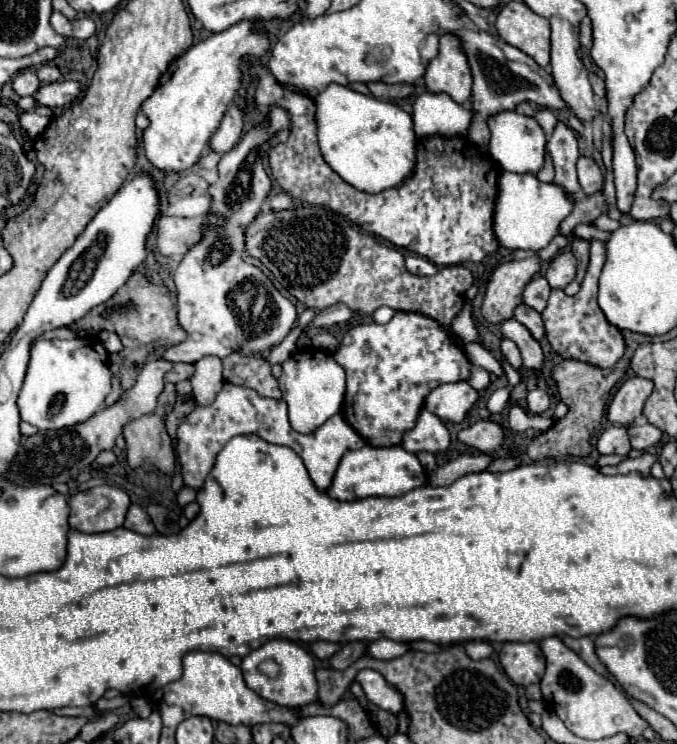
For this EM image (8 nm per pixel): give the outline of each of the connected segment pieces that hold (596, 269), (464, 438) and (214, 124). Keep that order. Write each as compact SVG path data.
M592 240L590 242L590 264L588 264L588 272L586 278L582 282L582 288L576 296L566 296L562 290L552 290L548 306L542 312L542 320L544 320L544 328L546 328L546 338L552 346L552 350L556 354L560 354L562 358L572 358L572 360L580 360L598 368L610 368L614 366L622 354L624 354L624 338L622 332L618 328L614 328L604 312L600 310L598 302L596 302L596 294L598 294L598 276L602 272L602 266L606 262L606 248L600 240Z
M478 420L470 428L460 430L458 438L460 442L478 448L484 454L494 454L504 442L504 432L502 432L502 426L496 422Z
M238 22L188 48L168 66L154 94L142 102L142 114L150 120L150 126L142 132L142 144L146 158L156 170L180 174L198 162L210 136L216 132L226 106L240 88L242 58L260 58L266 50L268 38L258 30L258 24Z

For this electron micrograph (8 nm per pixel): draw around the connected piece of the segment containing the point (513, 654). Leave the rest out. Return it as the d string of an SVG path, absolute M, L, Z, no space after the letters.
M506 642L500 650L500 664L518 686L540 682L546 670L546 660L538 642Z

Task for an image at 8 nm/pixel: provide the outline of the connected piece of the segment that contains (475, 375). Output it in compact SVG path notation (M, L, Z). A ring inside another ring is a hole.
M472 366L472 368L470 368L468 384L470 384L474 390L482 390L482 388L486 388L488 382L490 382L490 374L488 374L484 368L480 368L480 366Z

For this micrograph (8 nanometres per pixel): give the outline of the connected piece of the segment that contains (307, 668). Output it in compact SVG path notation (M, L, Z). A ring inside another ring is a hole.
M282 638L266 642L262 648L250 652L242 660L242 672L244 672L244 680L246 680L248 688L254 688L254 692L258 692L264 700L270 700L274 704L280 704L286 708L300 708L300 706L306 706L306 704L312 704L318 700L318 682L314 676L314 660L296 642L282 640ZM270 658L280 666L280 672L276 678L270 678L258 670L260 662L270 660Z

